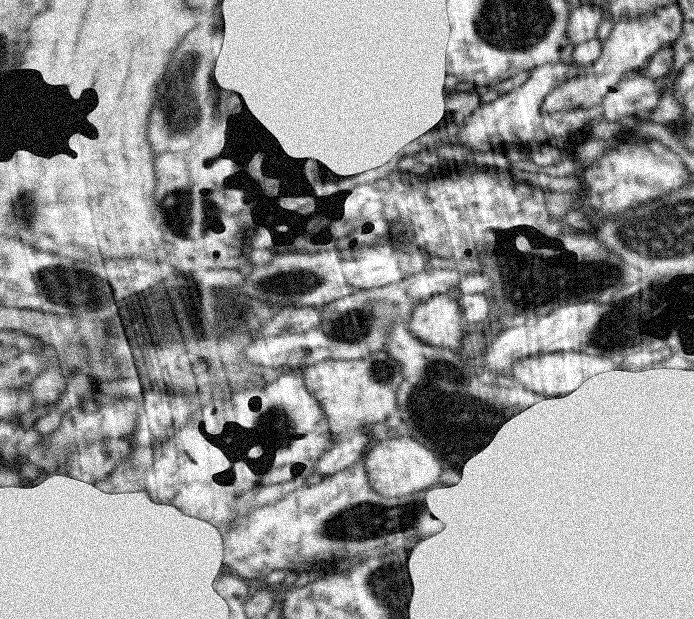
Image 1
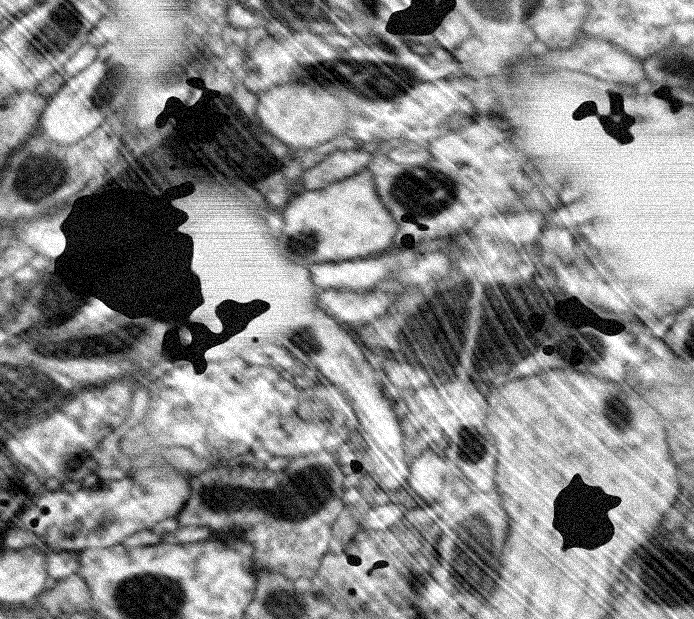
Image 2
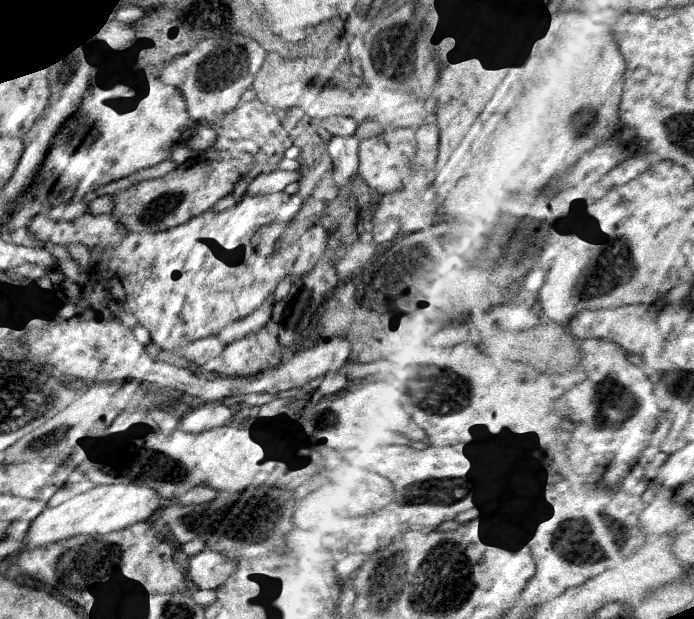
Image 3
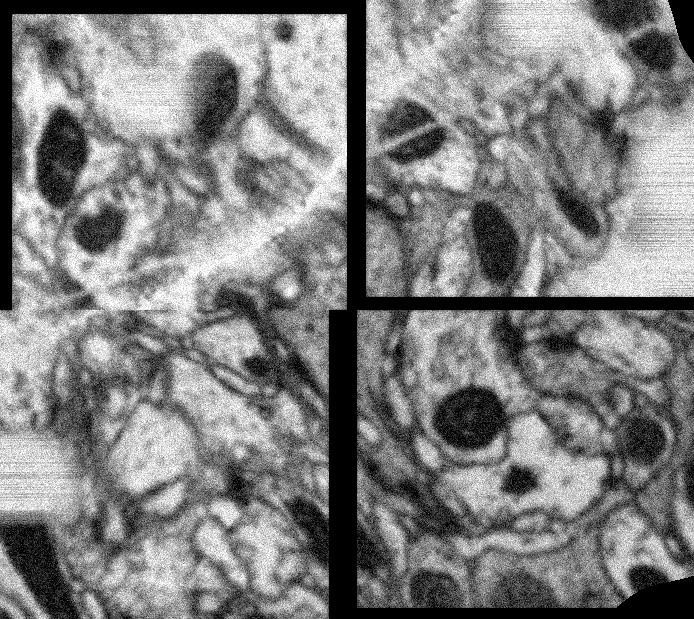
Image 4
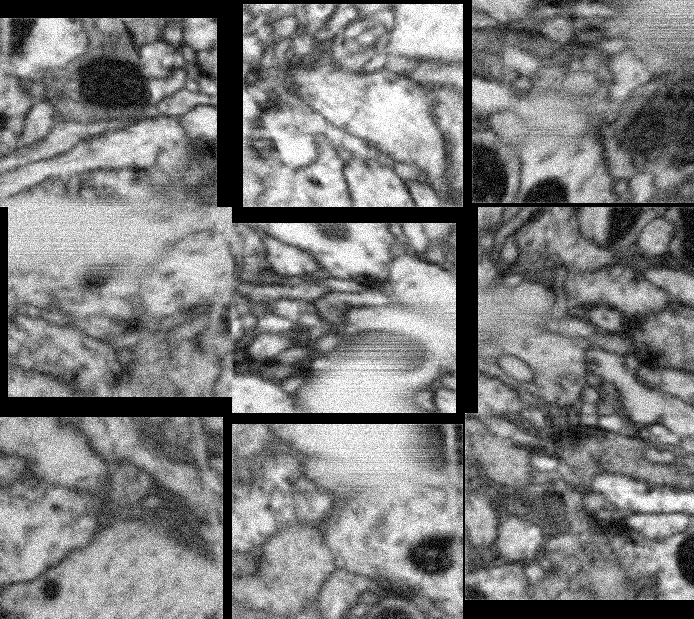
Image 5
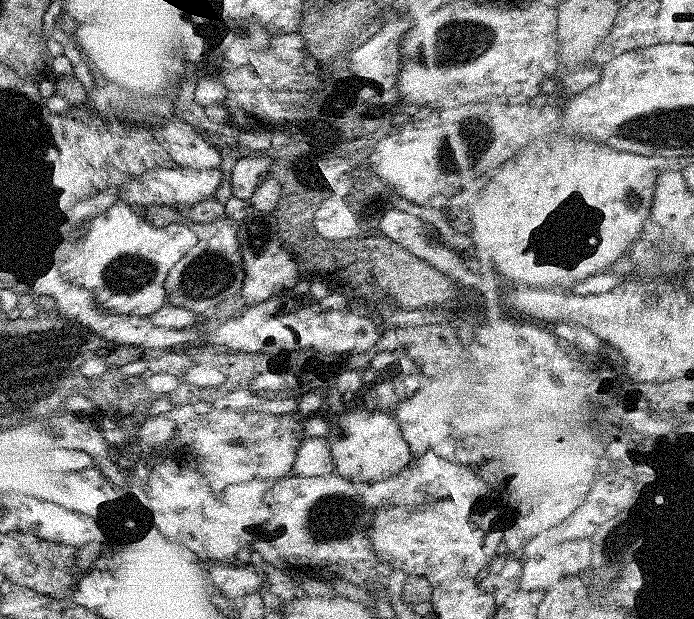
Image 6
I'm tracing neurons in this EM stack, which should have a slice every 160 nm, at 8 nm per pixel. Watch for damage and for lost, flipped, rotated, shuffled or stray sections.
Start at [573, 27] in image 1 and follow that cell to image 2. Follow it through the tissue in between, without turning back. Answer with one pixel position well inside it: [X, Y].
[68, 596]

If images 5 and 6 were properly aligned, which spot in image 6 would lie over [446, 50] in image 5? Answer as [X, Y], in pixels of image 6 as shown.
[318, 584]

